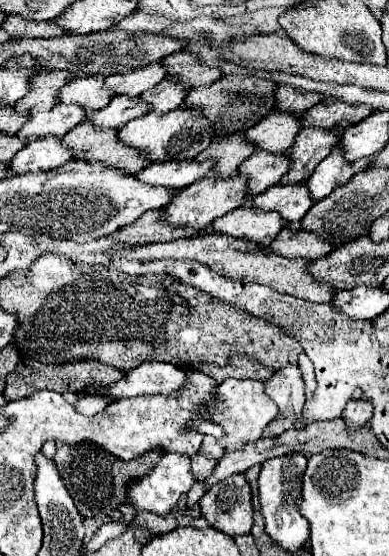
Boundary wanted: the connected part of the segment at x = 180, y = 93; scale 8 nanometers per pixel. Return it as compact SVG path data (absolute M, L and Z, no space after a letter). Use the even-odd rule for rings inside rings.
M159 81L153 89L147 89L139 99L143 103L151 105L151 111L155 113L169 113L177 109L187 95L187 87L177 81Z

